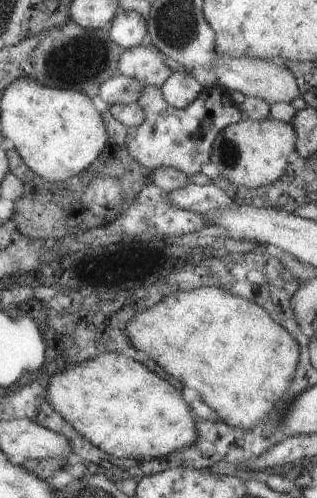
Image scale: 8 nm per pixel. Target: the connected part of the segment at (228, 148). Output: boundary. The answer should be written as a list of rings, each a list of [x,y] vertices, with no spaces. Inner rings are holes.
[[[242,118],[240,122],[226,126],[215,138],[211,150],[211,161],[220,170],[220,176],[226,177],[236,185],[256,188],[278,180],[284,173],[288,162],[288,155],[295,150],[295,130],[290,123],[265,118],[255,121]]]

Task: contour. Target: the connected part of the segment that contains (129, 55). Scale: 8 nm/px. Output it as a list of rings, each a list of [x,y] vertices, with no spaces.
[[[150,41],[134,48],[124,49],[119,58],[116,75],[124,75],[142,82],[142,84],[161,87],[173,73],[165,60],[166,56]]]

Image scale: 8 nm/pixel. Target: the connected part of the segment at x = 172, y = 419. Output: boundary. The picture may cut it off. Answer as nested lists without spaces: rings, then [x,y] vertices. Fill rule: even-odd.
[[[99,354],[68,366],[66,372],[58,372],[50,378],[44,398],[50,403],[52,410],[71,424],[78,434],[112,456],[137,460],[140,457],[146,460],[166,457],[173,450],[190,446],[197,437],[195,414],[182,397],[182,391],[160,378],[159,374],[153,374],[145,364],[123,354]]]

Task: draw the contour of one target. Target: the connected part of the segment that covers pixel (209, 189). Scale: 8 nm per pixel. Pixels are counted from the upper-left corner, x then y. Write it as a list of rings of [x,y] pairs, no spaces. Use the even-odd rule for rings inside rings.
[[[214,182],[209,185],[192,183],[168,194],[171,203],[174,203],[178,208],[203,215],[212,211],[224,210],[233,204],[230,195]]]

